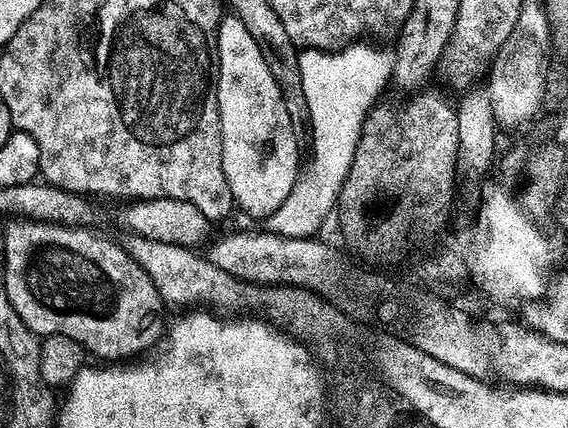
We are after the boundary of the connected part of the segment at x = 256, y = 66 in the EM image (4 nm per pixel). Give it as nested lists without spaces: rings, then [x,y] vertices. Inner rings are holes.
[[[221,16],[214,56],[218,115],[222,123],[222,171],[226,171],[235,208],[263,219],[286,203],[286,195],[290,195],[290,187],[294,187],[300,174],[298,130],[292,126],[293,117],[286,111],[282,91],[242,19]]]

